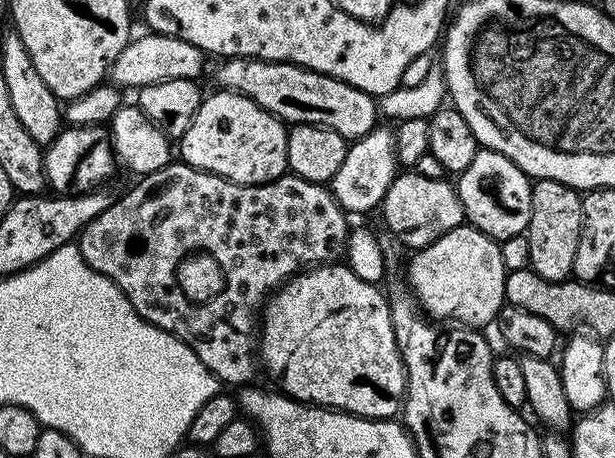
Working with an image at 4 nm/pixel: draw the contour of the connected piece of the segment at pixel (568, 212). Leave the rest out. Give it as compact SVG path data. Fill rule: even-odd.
M534 180L532 214L524 233L530 255L529 267L545 280L565 280L573 273L582 229L582 196L579 189L555 180Z

